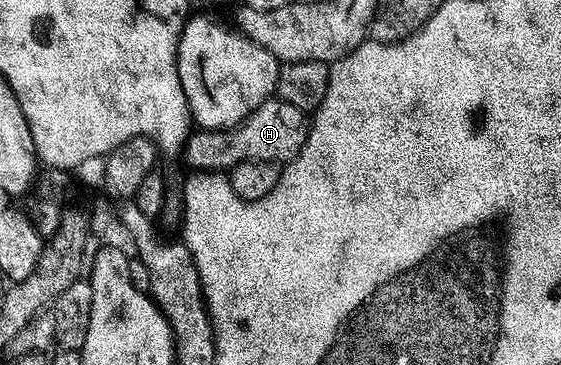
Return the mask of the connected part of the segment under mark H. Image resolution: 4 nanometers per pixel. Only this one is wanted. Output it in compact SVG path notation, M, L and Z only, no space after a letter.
M279 99L263 101L234 129L206 129L189 136L182 154L192 171L230 171L243 161L287 163L300 154L308 138L309 118L305 110Z

